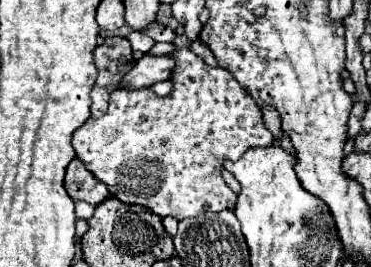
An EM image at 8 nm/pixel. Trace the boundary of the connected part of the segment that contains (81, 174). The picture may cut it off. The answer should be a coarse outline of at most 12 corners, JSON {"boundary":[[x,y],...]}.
{"boundary":[[79,159],[67,167],[65,189],[71,199],[93,207],[109,197]]}

